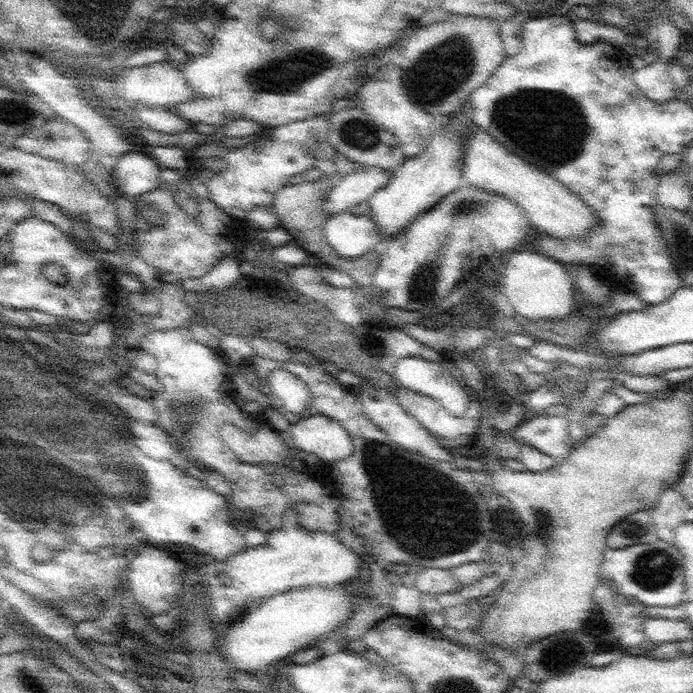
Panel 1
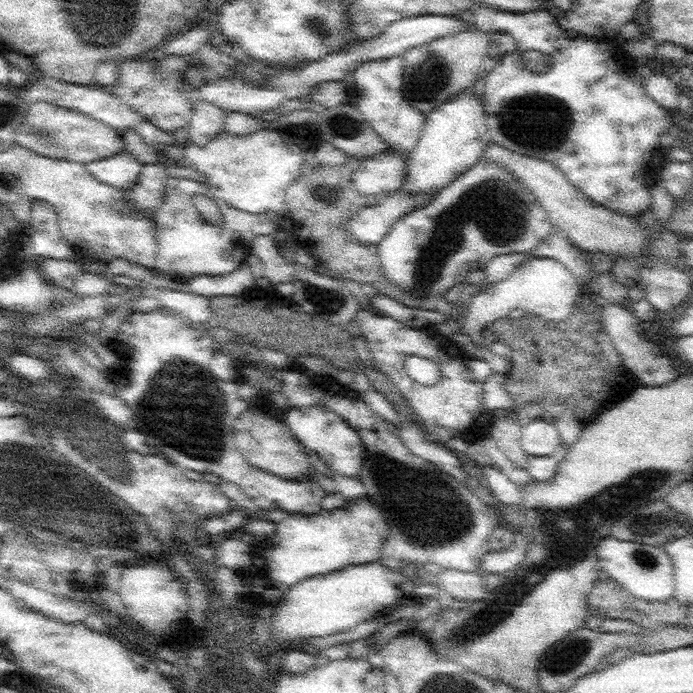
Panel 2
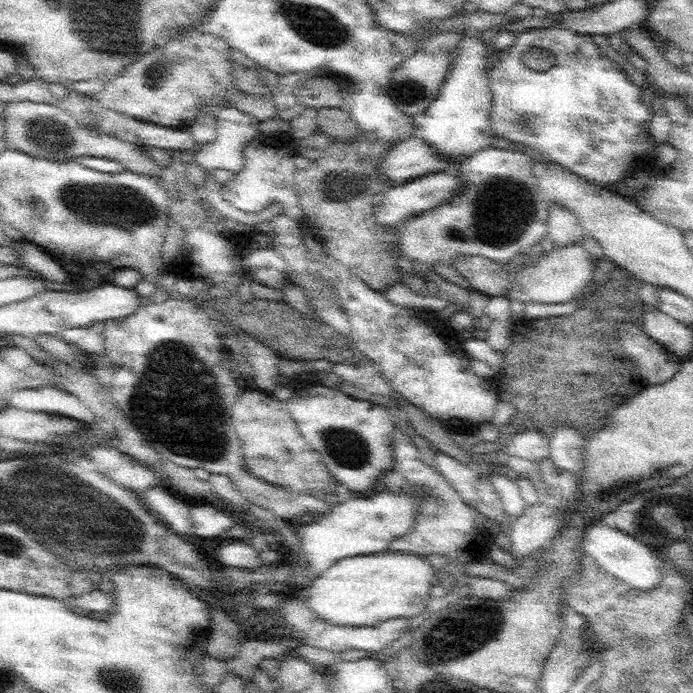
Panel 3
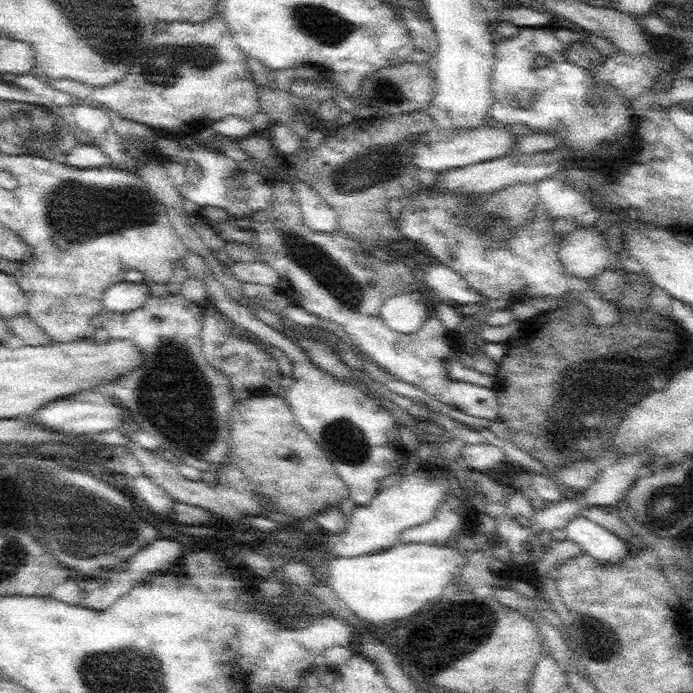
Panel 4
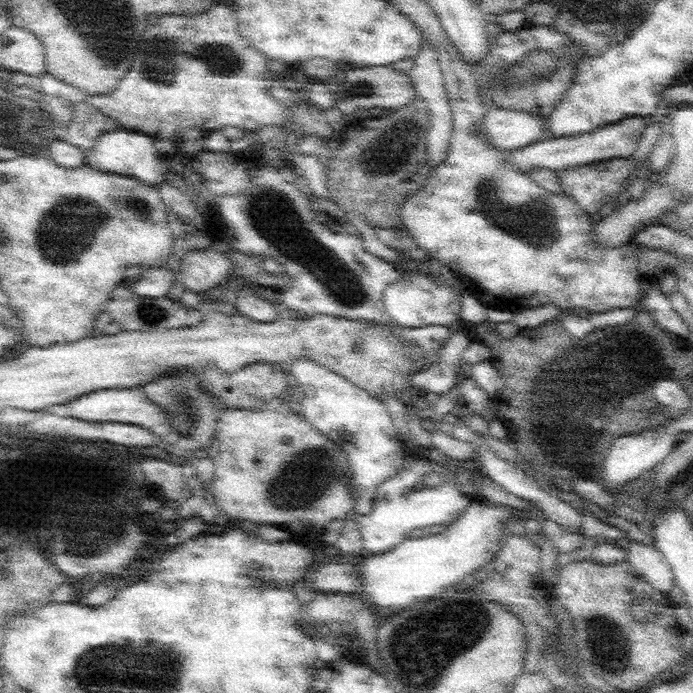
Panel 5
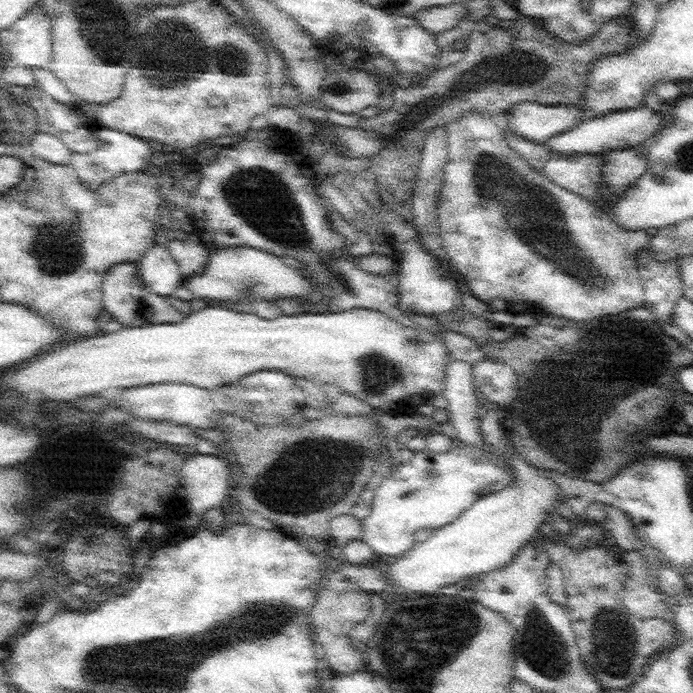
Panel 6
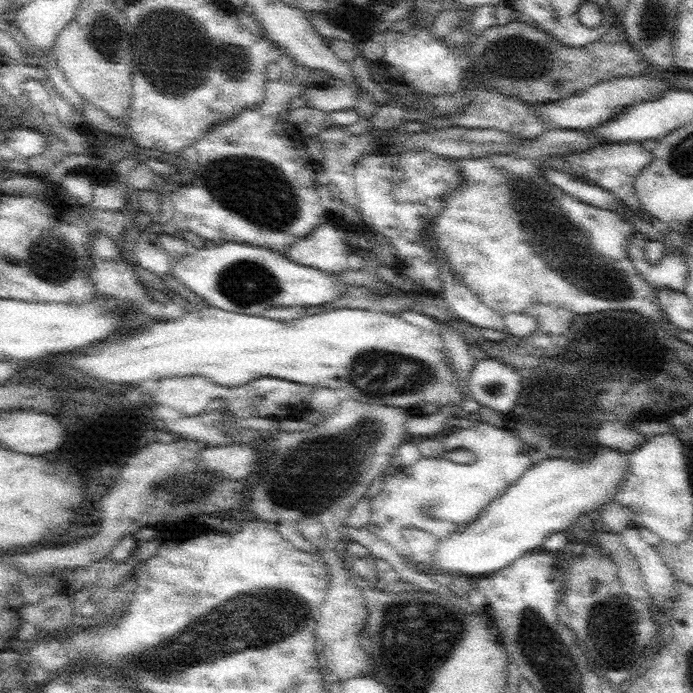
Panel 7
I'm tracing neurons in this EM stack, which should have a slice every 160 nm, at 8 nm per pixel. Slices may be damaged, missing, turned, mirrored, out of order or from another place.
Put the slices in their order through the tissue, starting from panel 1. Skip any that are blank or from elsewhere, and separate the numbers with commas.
1, 2, 3, 4, 5, 6, 7

